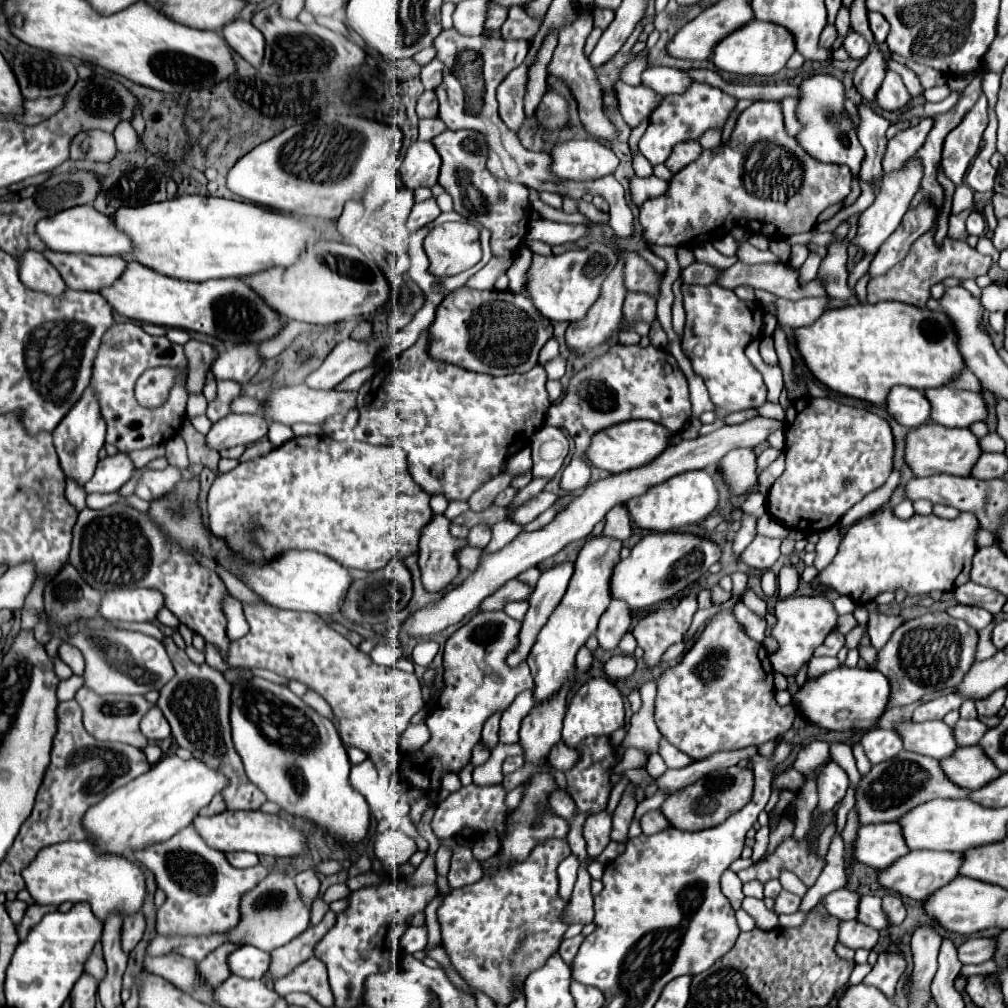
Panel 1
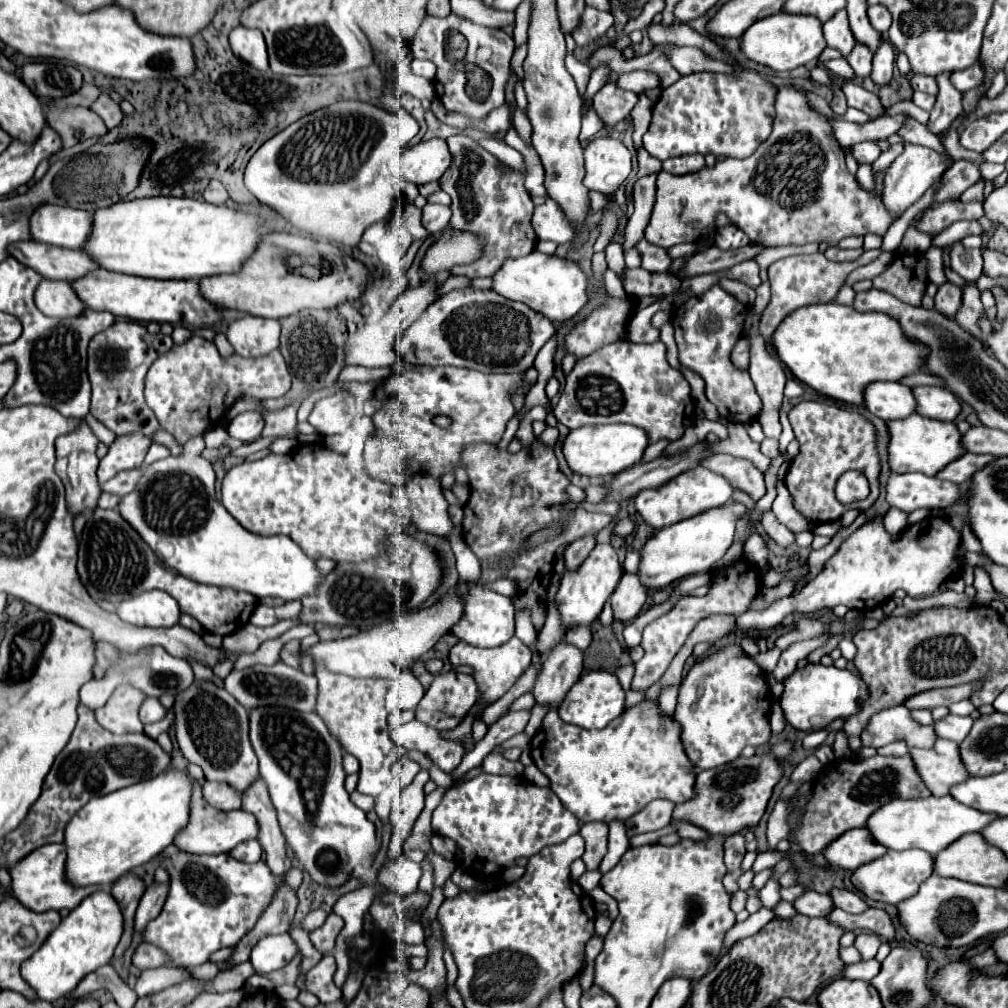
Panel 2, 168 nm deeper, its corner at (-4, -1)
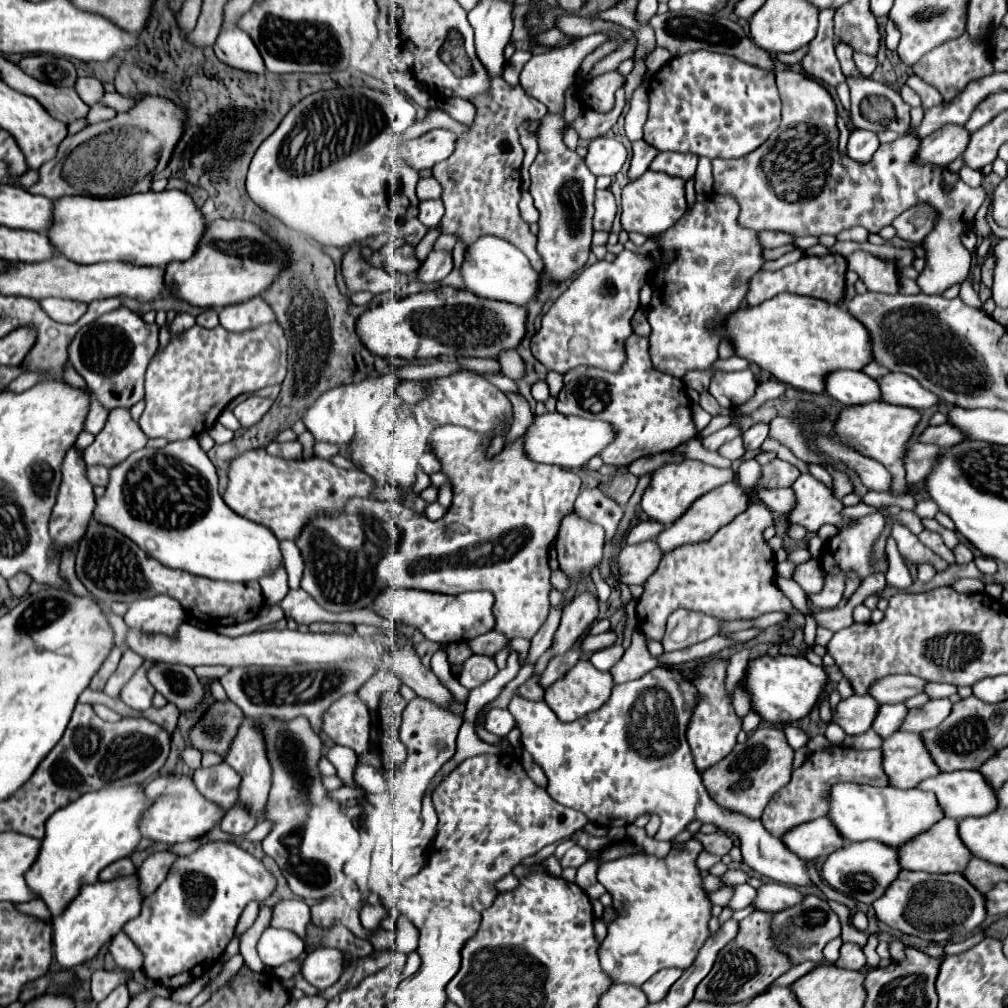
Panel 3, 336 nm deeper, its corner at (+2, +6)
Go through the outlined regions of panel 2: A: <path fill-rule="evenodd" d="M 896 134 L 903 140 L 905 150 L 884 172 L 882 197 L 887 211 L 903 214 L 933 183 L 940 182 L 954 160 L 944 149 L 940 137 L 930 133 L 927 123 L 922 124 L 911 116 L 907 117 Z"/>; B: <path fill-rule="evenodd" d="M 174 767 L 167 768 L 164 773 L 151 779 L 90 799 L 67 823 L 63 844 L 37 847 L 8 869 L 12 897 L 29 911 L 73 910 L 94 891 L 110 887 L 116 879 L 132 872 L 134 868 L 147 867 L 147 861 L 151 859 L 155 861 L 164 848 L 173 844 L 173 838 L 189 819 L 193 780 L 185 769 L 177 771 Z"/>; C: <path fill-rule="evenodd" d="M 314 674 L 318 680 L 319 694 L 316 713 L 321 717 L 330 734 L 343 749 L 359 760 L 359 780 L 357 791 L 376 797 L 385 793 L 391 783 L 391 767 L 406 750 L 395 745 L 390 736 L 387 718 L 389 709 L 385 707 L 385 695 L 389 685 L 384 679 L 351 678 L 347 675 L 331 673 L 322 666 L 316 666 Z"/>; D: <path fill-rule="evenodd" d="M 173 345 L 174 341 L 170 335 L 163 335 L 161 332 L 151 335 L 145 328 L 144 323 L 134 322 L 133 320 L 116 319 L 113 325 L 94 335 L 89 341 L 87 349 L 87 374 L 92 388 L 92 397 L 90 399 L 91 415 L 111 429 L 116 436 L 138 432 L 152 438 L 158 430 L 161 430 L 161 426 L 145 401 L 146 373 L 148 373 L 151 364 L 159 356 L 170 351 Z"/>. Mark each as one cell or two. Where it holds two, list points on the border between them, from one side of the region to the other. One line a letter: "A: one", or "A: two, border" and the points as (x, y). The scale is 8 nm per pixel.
A: two, border (904, 143), (921, 144), (934, 148), (937, 151), (945, 152)
B: two, border (63, 843), (65, 849), (64, 877), (74, 886), (99, 884), (103, 888)
C: one
D: one

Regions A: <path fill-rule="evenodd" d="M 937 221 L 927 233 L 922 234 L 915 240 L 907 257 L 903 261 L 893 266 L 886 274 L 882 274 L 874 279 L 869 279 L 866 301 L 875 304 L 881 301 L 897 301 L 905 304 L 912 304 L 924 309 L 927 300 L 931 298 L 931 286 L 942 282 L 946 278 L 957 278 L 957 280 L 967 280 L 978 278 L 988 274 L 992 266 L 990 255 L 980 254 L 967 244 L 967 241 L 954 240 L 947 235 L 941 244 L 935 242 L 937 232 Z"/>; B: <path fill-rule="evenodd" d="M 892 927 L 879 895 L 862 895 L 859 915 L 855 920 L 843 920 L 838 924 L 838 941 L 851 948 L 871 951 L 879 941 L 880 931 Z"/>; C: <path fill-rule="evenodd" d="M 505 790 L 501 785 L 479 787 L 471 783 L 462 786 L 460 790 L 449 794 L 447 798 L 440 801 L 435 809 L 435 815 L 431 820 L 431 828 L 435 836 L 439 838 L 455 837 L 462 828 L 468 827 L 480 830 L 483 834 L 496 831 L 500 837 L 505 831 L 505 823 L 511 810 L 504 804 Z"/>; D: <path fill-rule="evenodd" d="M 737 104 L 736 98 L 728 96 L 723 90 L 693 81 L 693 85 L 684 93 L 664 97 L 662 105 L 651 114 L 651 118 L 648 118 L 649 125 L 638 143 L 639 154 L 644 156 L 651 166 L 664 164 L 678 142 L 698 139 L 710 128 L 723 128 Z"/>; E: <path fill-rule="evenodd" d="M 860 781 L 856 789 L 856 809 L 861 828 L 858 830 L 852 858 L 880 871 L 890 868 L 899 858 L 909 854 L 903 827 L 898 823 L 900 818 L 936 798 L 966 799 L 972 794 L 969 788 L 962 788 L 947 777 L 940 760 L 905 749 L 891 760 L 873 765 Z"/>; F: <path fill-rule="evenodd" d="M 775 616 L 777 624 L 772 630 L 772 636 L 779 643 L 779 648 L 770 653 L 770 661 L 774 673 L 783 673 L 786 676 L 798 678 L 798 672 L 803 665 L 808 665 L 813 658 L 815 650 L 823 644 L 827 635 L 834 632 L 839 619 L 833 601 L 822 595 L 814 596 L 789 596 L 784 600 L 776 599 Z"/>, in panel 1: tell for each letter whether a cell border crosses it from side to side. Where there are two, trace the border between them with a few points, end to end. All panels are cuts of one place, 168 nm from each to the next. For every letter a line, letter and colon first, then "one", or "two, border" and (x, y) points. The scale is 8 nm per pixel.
A: one
B: two, border (856, 919), (868, 925), (879, 931)
C: one
D: one
E: two, border (897, 822), (886, 821), (861, 825)
F: one

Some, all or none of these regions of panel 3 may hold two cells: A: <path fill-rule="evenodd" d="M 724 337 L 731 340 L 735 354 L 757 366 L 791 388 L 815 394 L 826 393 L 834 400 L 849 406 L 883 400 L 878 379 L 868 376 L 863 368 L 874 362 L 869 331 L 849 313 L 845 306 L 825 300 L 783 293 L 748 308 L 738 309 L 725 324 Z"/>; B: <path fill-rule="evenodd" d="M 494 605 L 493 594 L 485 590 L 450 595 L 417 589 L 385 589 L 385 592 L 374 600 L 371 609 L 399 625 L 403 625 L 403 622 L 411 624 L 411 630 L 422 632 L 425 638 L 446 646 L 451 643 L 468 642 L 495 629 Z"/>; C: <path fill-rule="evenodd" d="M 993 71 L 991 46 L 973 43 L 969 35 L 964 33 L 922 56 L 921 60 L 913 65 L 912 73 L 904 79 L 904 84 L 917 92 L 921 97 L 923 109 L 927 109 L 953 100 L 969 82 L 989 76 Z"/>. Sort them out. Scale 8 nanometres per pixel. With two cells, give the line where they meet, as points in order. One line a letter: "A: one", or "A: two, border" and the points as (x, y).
A: two, border (861, 371), (853, 369), (832, 371), (824, 379), (826, 392)
B: one
C: two, border (912, 73), (918, 75), (926, 83), (934, 87), (944, 100)

